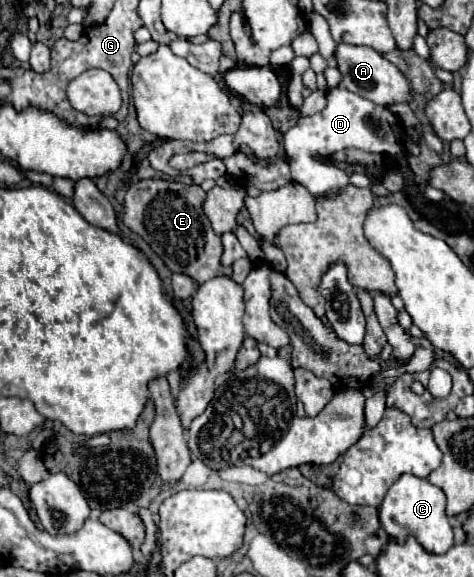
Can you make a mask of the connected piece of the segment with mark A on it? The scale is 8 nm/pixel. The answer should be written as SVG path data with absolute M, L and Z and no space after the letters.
M339 44L337 46L337 66L343 72L343 82L341 86L373 100L375 104L383 106L393 106L393 104L409 104L413 100L413 88L407 76L391 64L387 58L383 58L379 52L367 46L351 46L351 44Z

